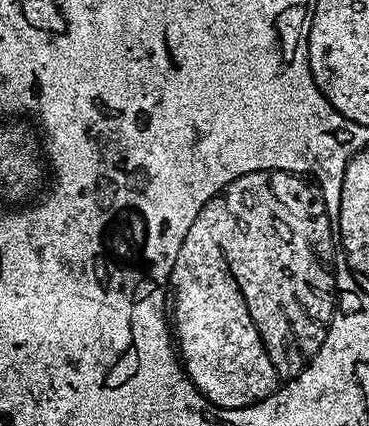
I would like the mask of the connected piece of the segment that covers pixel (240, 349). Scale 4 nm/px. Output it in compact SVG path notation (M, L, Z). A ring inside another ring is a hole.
M211 207L199 215L199 223L191 229L187 243L183 243L183 251L178 255L171 270L175 275L175 289L179 291L179 323L173 331L184 371L198 391L218 407L245 408L260 403L281 385L281 375L274 369L261 329L250 316L245 299L232 283L223 259L219 257L219 248L211 239Z

